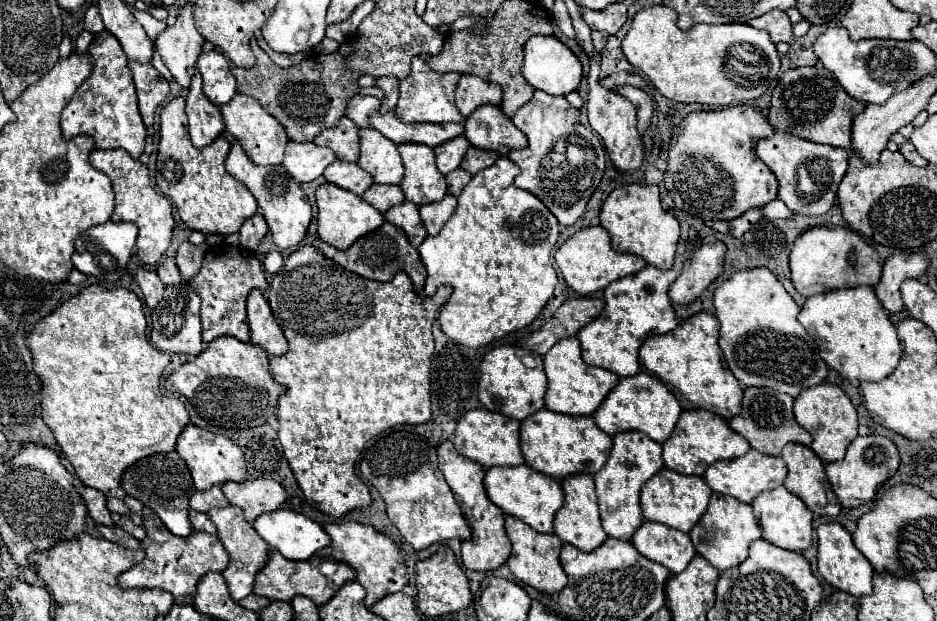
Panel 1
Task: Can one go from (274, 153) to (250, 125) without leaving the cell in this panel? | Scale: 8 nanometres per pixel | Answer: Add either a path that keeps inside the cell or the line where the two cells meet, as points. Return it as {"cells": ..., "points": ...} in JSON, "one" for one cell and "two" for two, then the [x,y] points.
{"cells":"one","points":[[270,145]]}

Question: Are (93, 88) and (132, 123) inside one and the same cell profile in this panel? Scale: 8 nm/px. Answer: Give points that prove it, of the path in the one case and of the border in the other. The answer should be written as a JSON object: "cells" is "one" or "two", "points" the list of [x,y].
{"cells":"one","points":[[119,98],[126,110],[134,119]]}

